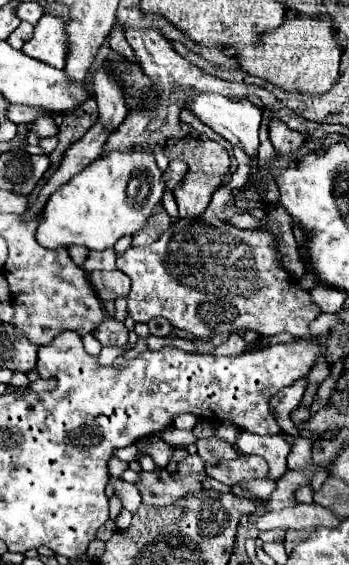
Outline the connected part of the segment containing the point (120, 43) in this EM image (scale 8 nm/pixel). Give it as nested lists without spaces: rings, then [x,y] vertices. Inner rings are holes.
[[[119,28],[113,30],[109,44],[111,44],[111,50],[117,52],[121,58],[125,58],[125,60],[129,60],[129,62],[137,62],[137,56],[135,56],[133,48],[127,44],[127,40],[125,40],[125,36],[123,36],[123,30],[119,30]]]

